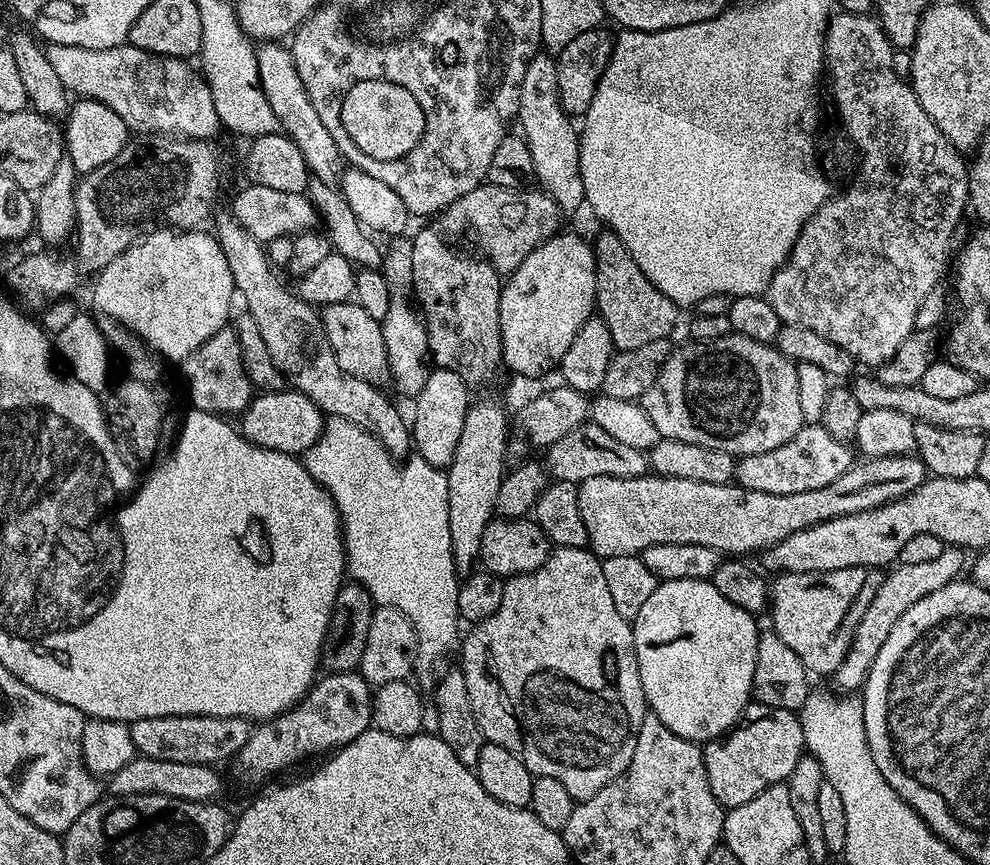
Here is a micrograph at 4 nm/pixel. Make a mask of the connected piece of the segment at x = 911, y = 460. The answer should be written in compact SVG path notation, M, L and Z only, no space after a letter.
M919 455L911 456L878 456L868 458L863 461L853 463L842 478L834 478L830 486L822 486L822 490L802 490L802 494L762 494L758 490L741 488L735 482L726 484L715 484L714 482L690 482L690 478L670 478L669 476L658 476L649 474L638 478L614 478L613 476L603 476L602 478L590 478L583 480L578 486L578 510L582 510L582 522L586 522L586 534L588 535L588 548L595 552L597 556L640 556L646 550L646 546L662 546L662 542L674 542L675 544L693 544L694 546L710 546L721 554L744 554L740 552L756 552L772 548L778 542L782 542L790 534L794 534L803 528L814 526L818 522L826 522L830 518L838 518L846 514L854 514L862 510L877 508L883 504L889 504L892 500L900 500L908 496L914 490L918 490L926 479L926 469Z

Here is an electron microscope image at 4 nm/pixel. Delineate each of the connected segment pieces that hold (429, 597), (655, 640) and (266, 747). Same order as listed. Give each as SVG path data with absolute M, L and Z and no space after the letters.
M332 418L325 423L320 440L303 453L302 459L309 474L332 493L332 500L340 511L344 554L348 558L347 575L372 595L373 605L402 610L402 614L410 618L416 631L416 678L419 683L431 683L436 676L433 674L436 664L452 647L452 651L457 647L462 636L458 610L461 577L452 557L447 473L427 465L420 492L408 492L408 480L400 473L401 465L369 432L363 432L357 424L343 418Z
M665 580L657 583L654 594L650 594L648 601L642 605L642 610L638 610L636 619L631 621L636 657L638 658L638 670L644 687L644 698L651 715L657 716L670 730L674 730L674 734L697 742L717 739L735 728L752 696L752 679L758 658L758 642L761 633L761 629L756 628L756 620L757 617L753 613L734 606L734 602L730 602L730 598L722 598L722 594L718 594L718 590L708 580Z
M359 671L333 672L325 677L325 680L324 677L317 679L314 687L296 707L291 708L288 712L283 712L282 715L276 716L273 720L253 727L252 737L246 742L246 746L242 746L242 750L234 758L236 776L242 783L260 784L263 780L268 780L271 776L276 776L279 772L284 772L287 768L292 768L295 764L310 759L311 756L320 756L323 752L326 752L325 754L335 753L354 738L358 738L358 734L373 727L373 685L367 684Z

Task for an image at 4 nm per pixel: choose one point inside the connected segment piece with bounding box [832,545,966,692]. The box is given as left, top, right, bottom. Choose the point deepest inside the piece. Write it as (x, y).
(907, 584)

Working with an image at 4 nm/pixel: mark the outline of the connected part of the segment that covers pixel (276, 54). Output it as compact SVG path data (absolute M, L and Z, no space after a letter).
M261 41L255 49L260 85L263 86L270 108L274 110L284 134L295 142L298 150L302 150L302 158L306 158L308 171L315 179L339 185L346 161L340 155L338 142L330 138L330 130L326 130L322 118L318 118L318 110L314 110L314 102L310 102L306 86L302 86L302 80L298 78L291 51L283 43L275 41Z

